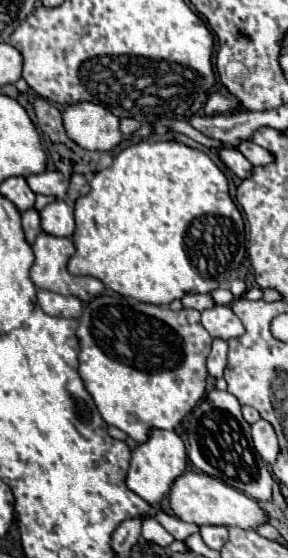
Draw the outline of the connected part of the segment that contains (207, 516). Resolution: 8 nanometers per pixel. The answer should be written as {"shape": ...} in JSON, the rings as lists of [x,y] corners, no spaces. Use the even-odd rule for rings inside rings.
{"shape":[[[184,471],[170,487],[170,507],[176,517],[186,523],[196,525],[224,525],[224,527],[242,527],[242,529],[256,529],[260,523],[266,521],[264,511],[260,509],[258,501],[246,497],[242,491],[214,479],[206,473]]]}

